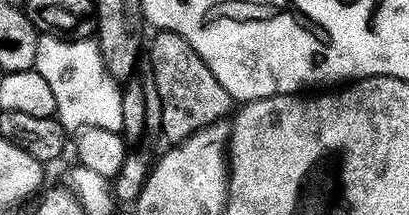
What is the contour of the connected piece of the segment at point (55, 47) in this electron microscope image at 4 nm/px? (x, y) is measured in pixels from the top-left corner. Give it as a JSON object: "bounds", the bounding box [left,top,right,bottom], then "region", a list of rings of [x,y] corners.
{"bounds":[36,35,122,133],"region":[[[40,35],[36,38],[36,64],[37,73],[50,83],[50,91],[54,91],[57,121],[61,121],[65,130],[79,131],[86,127],[102,127],[106,131],[120,133],[122,130],[122,92],[121,86],[108,73],[104,65],[104,56],[100,53],[99,44],[95,40],[69,41],[62,37]]]}

